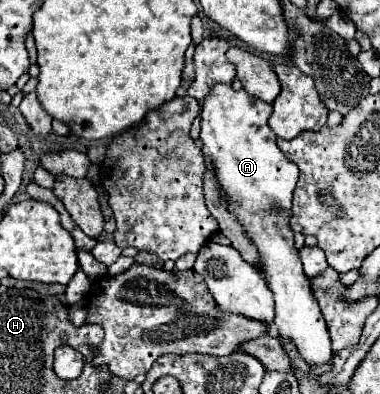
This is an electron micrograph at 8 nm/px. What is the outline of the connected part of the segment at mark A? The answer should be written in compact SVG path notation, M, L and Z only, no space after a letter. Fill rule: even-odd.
M219 84L209 92L209 96L203 102L201 110L201 142L203 142L203 156L211 160L215 178L221 188L221 196L225 198L225 208L239 220L249 240L259 250L261 260L261 272L265 274L265 280L275 296L275 326L279 330L279 338L283 342L291 342L299 356L309 366L325 366L333 358L331 350L331 338L325 324L325 318L321 314L321 308L311 292L311 282L303 272L303 264L299 258L299 250L295 248L293 230L289 226L291 222L291 194L299 180L299 168L297 164L291 164L291 160L285 160L285 154L277 146L277 136L267 126L267 120L271 116L271 104L249 96L245 90L235 92L231 86Z

